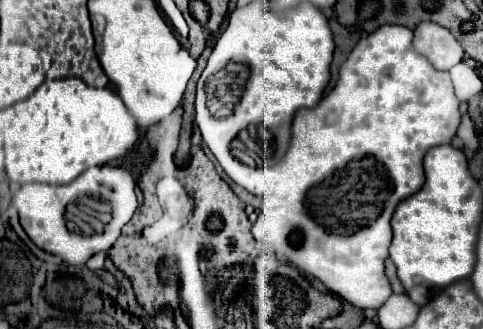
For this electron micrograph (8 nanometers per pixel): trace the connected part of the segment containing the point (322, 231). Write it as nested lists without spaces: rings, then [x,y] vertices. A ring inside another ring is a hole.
[[[381,25],[379,29],[375,29],[373,33],[361,37],[357,41],[357,45],[349,53],[347,61],[339,69],[337,85],[327,95],[323,95],[323,99],[317,103],[317,107],[313,107],[313,109],[299,109],[295,113],[293,129],[291,129],[293,137],[291,137],[291,145],[287,149],[283,161],[279,161],[271,169],[265,169],[263,171],[265,179],[261,177],[259,185],[255,189],[259,199],[261,199],[261,207],[259,207],[259,217],[257,217],[251,233],[255,235],[257,241],[269,245],[275,253],[285,255],[289,259],[289,263],[293,263],[299,269],[311,273],[321,283],[325,283],[333,293],[341,295],[343,299],[347,299],[355,307],[379,309],[389,299],[389,295],[393,293],[391,285],[389,285],[389,281],[385,277],[385,259],[387,259],[387,249],[389,249],[389,243],[391,243],[391,223],[389,223],[391,221],[391,213],[395,211],[395,205],[399,201],[407,199],[411,193],[415,193],[415,191],[419,191],[423,187],[423,157],[425,157],[427,149],[431,149],[435,145],[451,143],[453,137],[455,137],[455,131],[459,127],[459,121],[461,121],[459,101],[457,101],[457,97],[453,93],[453,83],[451,83],[449,73],[447,71],[437,71],[427,61],[427,57],[419,55],[413,49],[413,31],[409,27],[403,27],[403,25],[385,25],[383,27]],[[291,231],[301,231],[303,243],[299,247],[291,247],[289,245],[287,237],[289,237]]]

